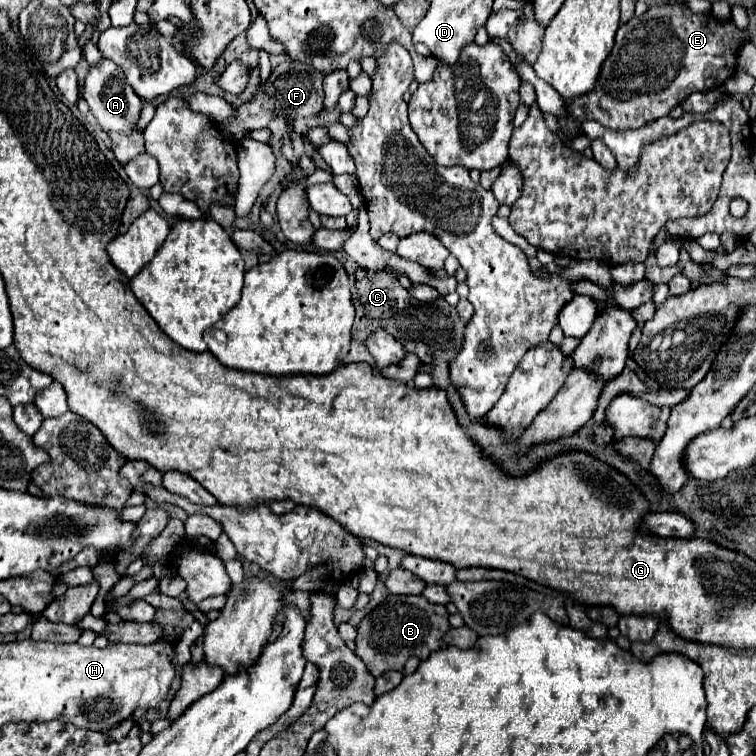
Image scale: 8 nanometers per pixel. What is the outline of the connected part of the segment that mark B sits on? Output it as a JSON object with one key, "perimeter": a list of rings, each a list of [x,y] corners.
{"perimeter":[[[389,595],[357,627],[357,657],[367,665],[369,673],[379,677],[385,671],[403,671],[405,661],[417,655],[421,661],[441,647],[443,635],[449,631],[447,611],[443,605],[429,603],[423,595]]]}

